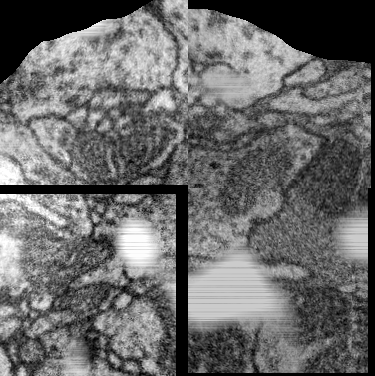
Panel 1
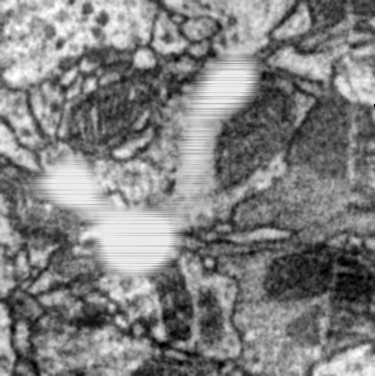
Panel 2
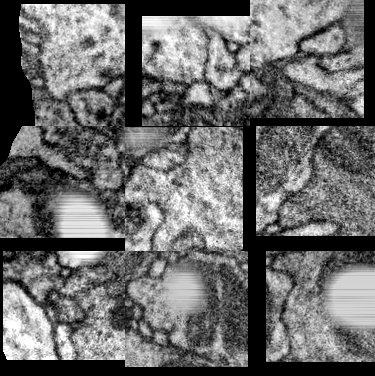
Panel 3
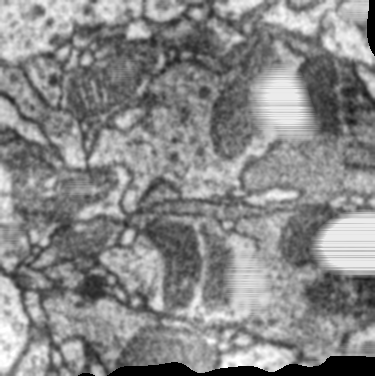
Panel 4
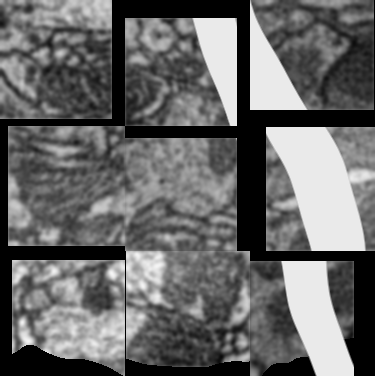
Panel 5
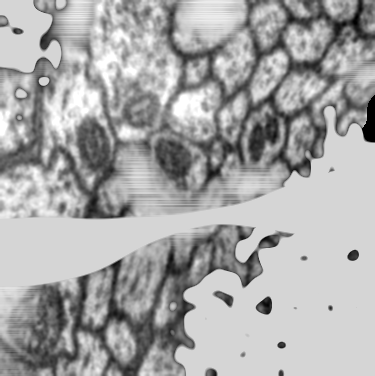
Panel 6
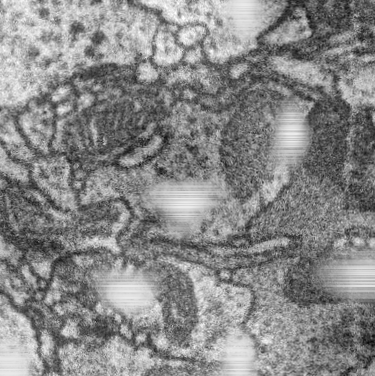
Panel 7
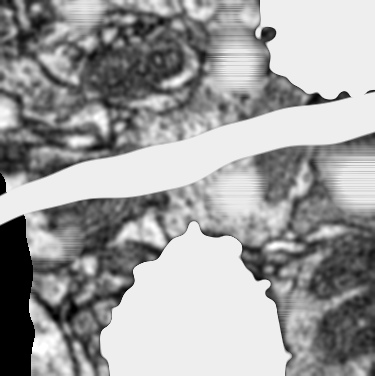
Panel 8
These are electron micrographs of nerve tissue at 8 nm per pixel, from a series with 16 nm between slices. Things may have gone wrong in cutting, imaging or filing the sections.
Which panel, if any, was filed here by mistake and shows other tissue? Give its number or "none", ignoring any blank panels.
6

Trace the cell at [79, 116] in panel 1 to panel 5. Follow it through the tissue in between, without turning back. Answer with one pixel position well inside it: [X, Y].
[43, 57]

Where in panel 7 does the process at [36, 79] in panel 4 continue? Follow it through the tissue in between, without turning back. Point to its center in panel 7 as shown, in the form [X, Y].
[37, 119]

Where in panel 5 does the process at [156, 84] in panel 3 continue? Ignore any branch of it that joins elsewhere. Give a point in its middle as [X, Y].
[71, 37]

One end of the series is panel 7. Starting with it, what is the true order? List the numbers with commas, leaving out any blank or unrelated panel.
7, 2, 4, 3, 1, 5, 8

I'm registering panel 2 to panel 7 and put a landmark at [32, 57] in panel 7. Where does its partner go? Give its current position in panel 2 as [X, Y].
[49, 37]

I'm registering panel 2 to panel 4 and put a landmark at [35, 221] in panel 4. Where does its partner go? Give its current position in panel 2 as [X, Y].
[35, 242]

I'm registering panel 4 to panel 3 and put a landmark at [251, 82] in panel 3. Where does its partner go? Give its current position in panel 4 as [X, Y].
[231, 35]

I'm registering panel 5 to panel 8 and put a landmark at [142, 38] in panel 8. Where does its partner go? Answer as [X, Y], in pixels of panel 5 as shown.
[97, 56]

